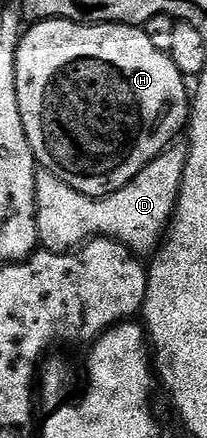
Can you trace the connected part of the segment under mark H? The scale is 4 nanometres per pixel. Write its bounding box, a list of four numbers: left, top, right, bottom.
[18,18,190,198]

